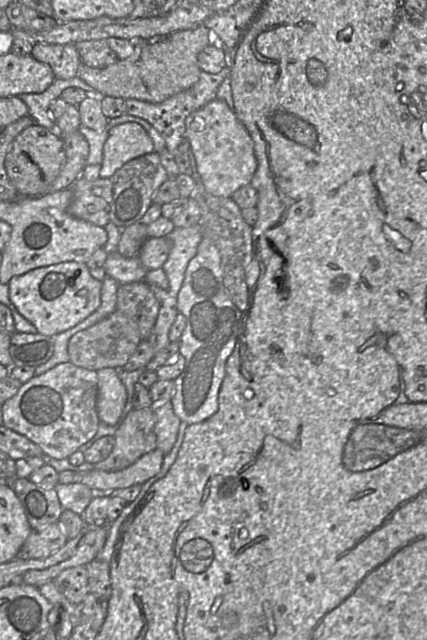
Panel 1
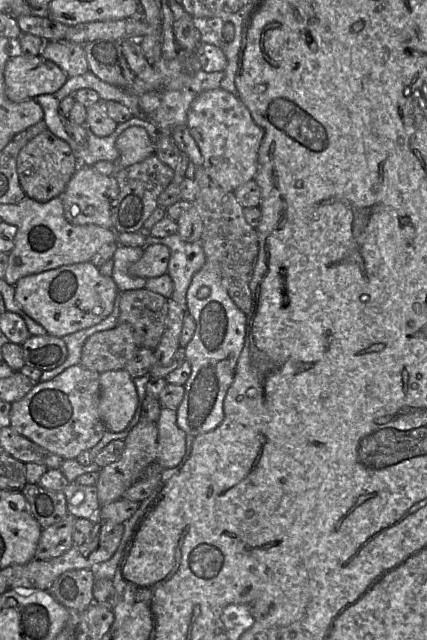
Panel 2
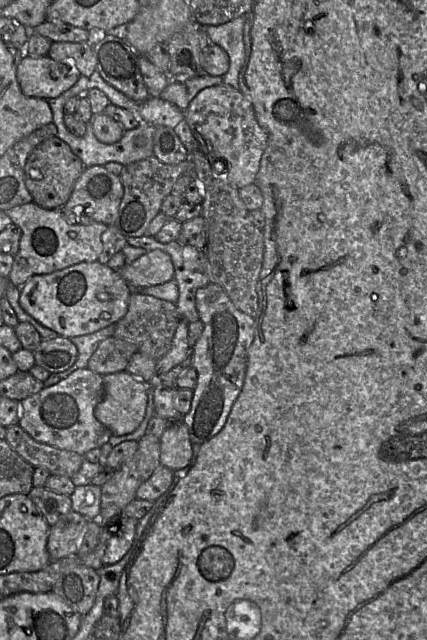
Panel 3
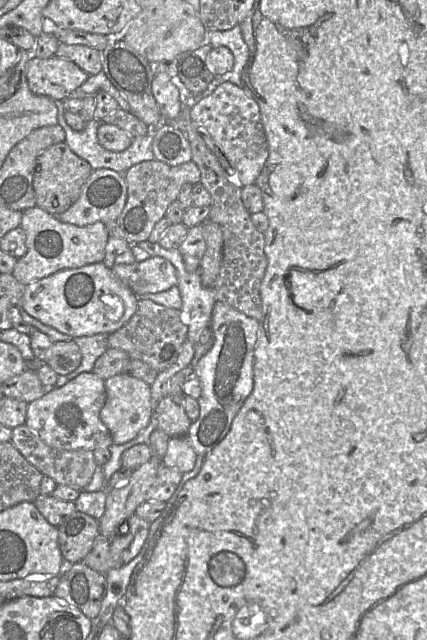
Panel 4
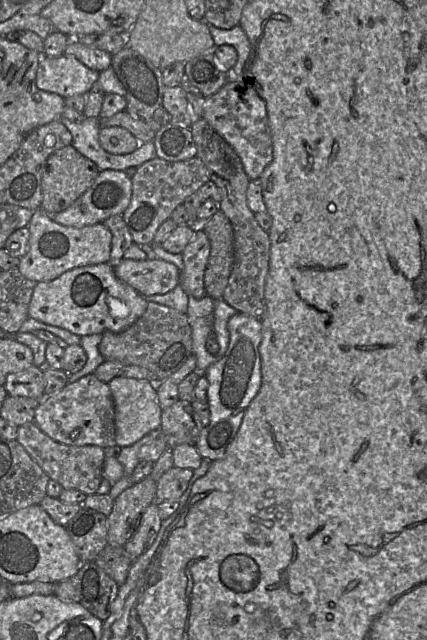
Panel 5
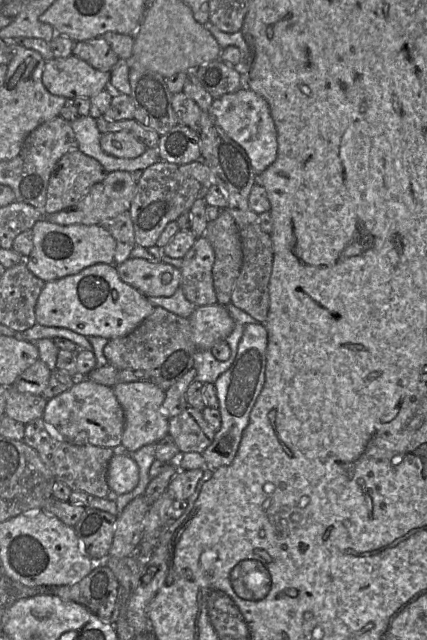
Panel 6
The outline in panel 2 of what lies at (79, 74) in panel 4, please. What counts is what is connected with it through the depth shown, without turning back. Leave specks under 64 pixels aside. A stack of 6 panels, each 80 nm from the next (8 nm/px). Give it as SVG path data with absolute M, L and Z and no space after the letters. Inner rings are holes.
M13 56L4 70L5 94L14 102L58 91L69 77L54 62L39 56Z

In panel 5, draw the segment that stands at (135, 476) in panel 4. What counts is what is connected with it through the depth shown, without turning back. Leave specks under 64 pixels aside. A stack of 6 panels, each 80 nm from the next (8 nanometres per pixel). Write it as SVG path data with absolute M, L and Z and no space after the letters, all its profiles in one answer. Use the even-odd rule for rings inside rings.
M146 477L125 489L114 499L108 517L108 544L122 547L132 537L144 510L156 501L157 483Z

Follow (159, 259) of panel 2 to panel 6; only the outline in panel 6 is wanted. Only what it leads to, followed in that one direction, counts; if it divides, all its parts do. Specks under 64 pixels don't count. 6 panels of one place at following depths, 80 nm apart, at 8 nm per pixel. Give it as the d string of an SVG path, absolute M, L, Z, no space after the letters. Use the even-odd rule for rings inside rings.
M129 258L115 266L121 280L146 297L169 297L181 283L180 269L163 261Z

